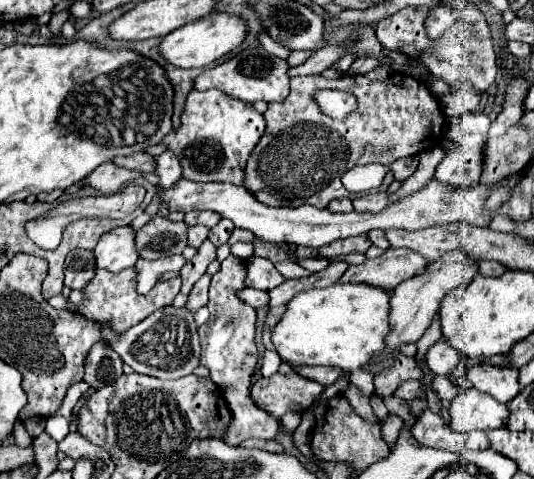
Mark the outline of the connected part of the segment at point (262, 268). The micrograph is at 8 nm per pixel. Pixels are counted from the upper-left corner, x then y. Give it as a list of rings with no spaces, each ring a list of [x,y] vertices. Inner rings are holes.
[[[251,257],[247,261],[247,267],[249,267],[249,277],[245,279],[245,281],[249,281],[247,287],[271,291],[273,287],[281,285],[281,281],[285,281],[285,277],[275,269],[275,265],[269,259]]]

